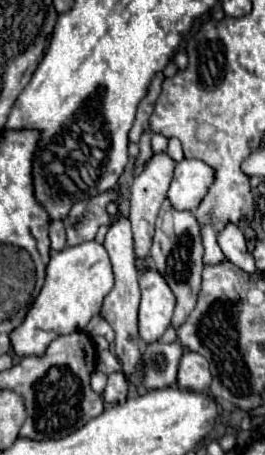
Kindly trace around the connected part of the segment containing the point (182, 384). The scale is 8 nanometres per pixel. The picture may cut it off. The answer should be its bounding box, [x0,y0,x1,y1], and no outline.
[177,350,211,390]

